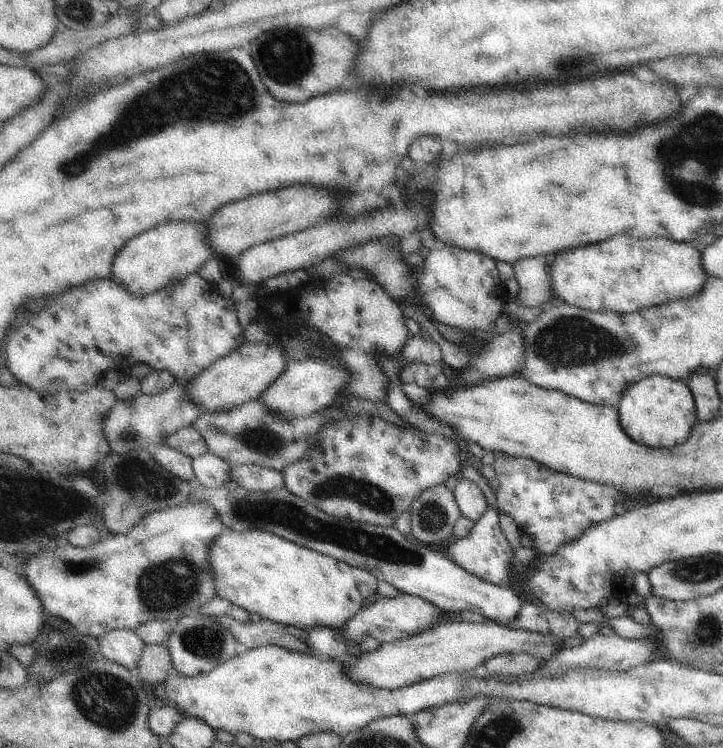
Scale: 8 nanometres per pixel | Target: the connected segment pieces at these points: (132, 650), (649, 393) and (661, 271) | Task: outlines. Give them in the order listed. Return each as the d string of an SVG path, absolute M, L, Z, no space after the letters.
M114 629L102 636L100 652L110 662L136 670L145 644L133 630Z
M648 376L630 386L620 400L620 424L624 432L638 444L655 449L671 449L688 440L692 427L697 423L697 410L692 392L686 382L672 380L666 376Z
M612 236L606 242L558 252L550 262L554 294L588 310L638 312L646 306L694 296L706 282L702 249L695 242L676 242L662 237Z

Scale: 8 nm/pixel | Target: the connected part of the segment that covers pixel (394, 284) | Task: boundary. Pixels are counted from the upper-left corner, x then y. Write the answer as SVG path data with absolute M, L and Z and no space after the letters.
M382 238L380 242L370 242L366 246L346 250L338 254L338 258L350 266L366 268L372 276L376 276L378 284L388 290L392 300L418 300L412 288L412 280L408 278L408 266L402 264L402 256L394 248L396 244L398 238Z

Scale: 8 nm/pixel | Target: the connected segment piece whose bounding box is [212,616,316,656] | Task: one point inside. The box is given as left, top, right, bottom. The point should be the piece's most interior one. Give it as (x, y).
(258, 632)

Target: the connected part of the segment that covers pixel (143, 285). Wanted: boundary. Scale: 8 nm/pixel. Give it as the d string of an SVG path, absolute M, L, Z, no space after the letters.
M172 220L150 232L132 238L114 258L111 277L120 288L128 288L134 296L148 296L160 292L162 288L180 282L189 274L199 272L200 268L214 258L214 250L208 246L208 226Z

